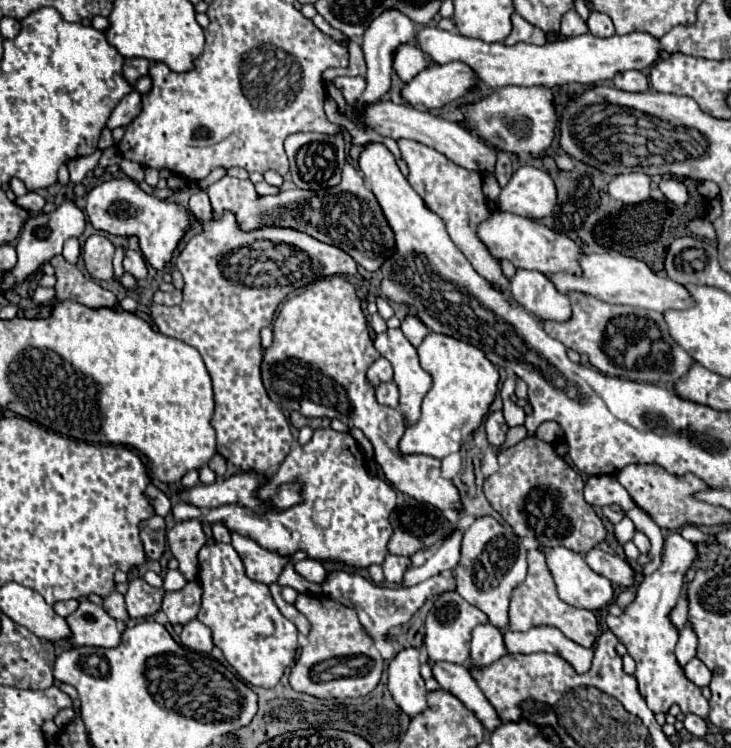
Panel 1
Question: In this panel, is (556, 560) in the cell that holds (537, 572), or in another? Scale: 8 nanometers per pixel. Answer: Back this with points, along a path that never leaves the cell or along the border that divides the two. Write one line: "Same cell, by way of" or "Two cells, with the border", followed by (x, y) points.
Two cells, with the border (541, 548), (560, 599), (570, 605), (574, 605), (574, 607), (586, 608), (596, 612)

